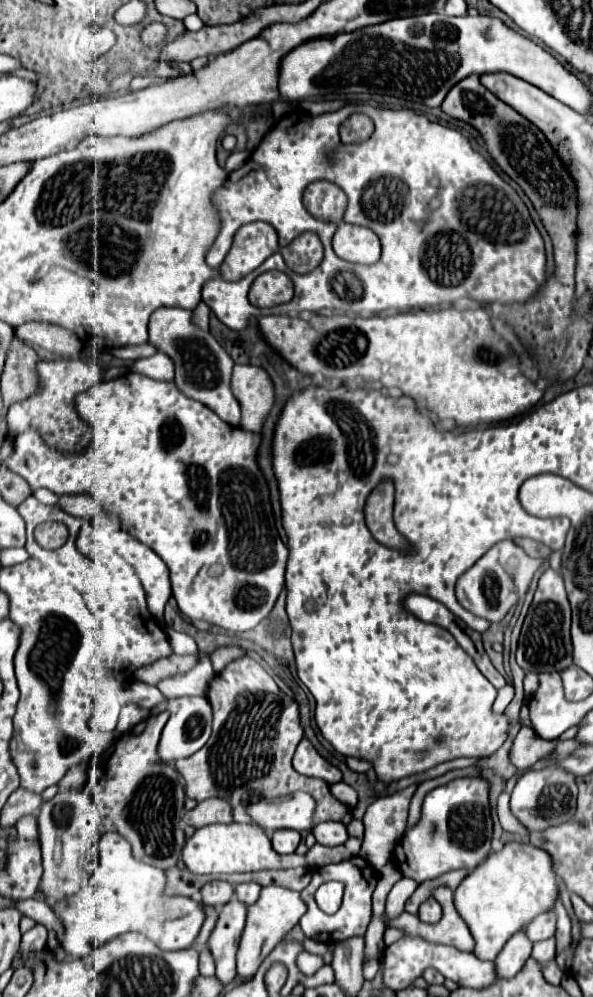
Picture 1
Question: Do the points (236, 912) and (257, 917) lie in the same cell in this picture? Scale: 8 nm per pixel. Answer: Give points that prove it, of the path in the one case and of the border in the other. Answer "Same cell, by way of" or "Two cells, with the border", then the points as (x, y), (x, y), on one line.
Two cells, with the border (237, 979), (236, 955), (238, 952), (240, 939), (242, 938), (244, 927), (246, 924), (248, 906)

